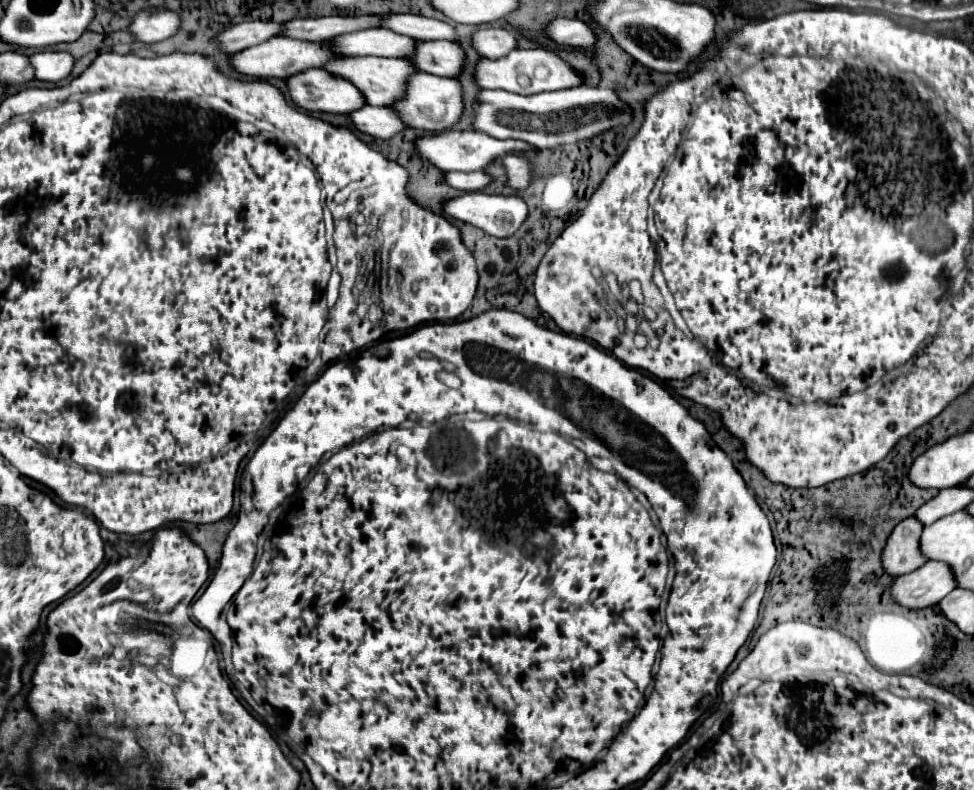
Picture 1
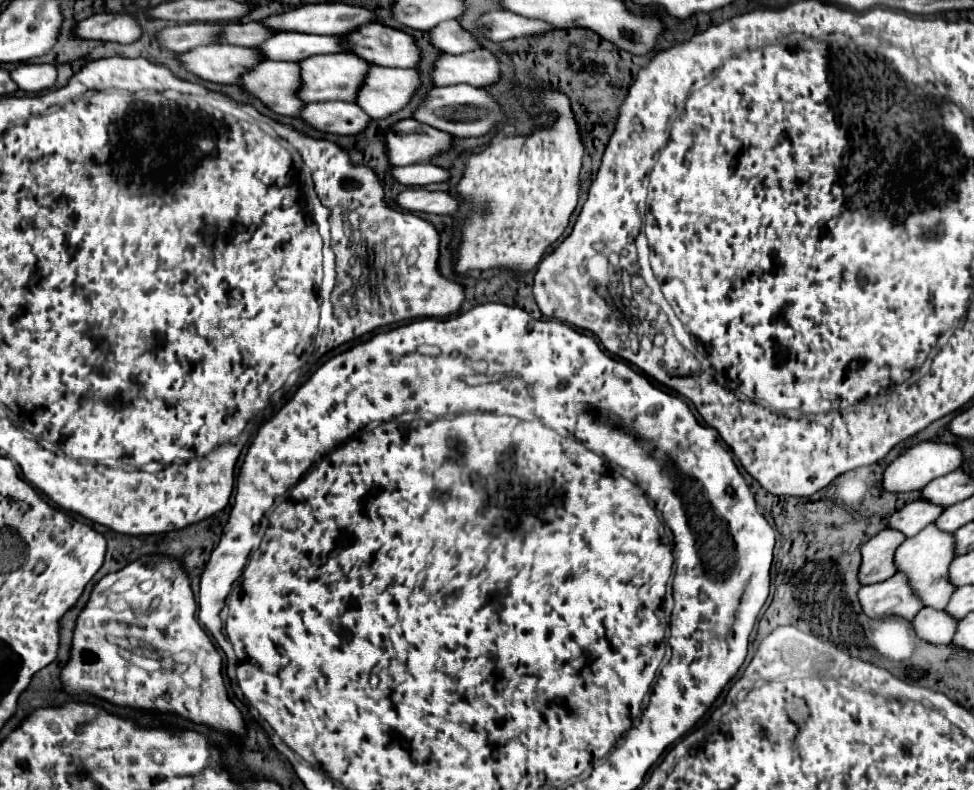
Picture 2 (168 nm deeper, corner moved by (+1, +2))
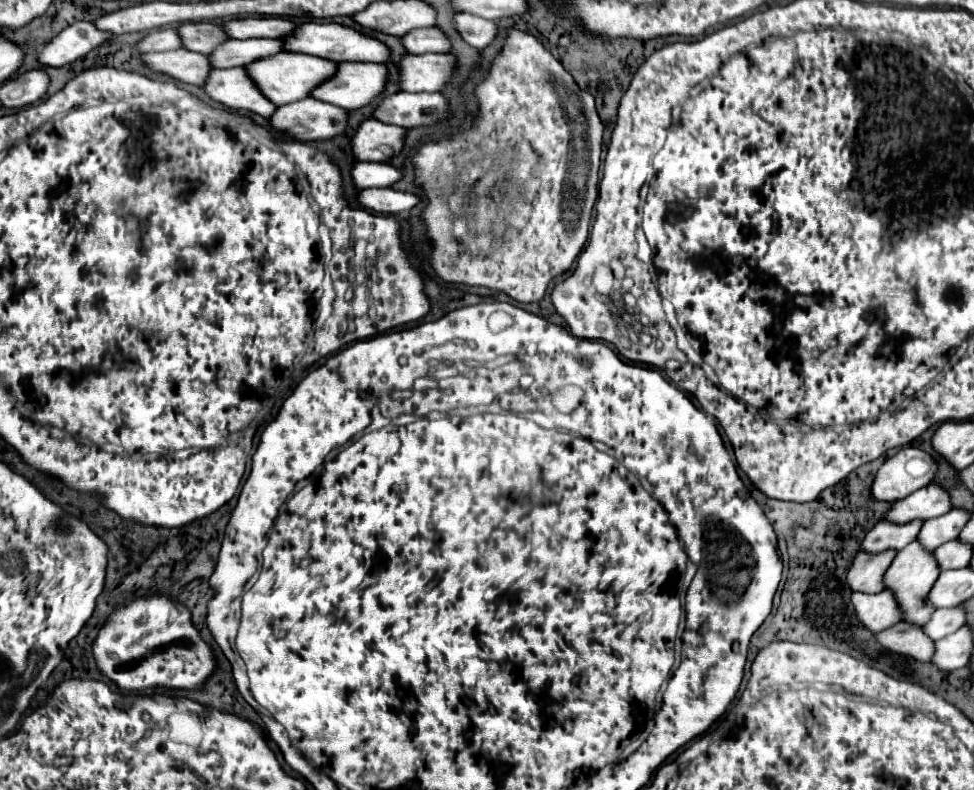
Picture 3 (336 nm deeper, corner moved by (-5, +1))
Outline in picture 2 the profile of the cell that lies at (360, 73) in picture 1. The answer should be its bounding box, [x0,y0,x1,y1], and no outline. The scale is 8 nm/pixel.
[299,52,373,102]

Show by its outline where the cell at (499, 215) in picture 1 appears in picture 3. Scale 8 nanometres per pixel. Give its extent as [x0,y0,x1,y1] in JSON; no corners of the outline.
[357,187,419,213]

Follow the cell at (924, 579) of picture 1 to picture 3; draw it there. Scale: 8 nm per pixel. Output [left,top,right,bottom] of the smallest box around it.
[851,591,901,633]

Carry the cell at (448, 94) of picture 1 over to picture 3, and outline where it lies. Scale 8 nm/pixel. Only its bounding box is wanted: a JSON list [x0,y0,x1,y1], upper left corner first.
[311,63,387,109]

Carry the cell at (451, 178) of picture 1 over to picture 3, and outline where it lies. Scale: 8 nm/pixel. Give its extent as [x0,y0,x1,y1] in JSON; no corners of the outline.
[351,161,401,189]

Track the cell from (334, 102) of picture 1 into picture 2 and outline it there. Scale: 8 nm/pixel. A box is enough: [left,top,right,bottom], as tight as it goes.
[241,60,305,116]

